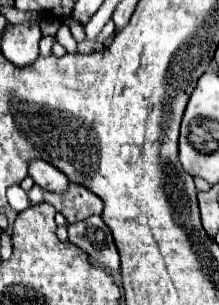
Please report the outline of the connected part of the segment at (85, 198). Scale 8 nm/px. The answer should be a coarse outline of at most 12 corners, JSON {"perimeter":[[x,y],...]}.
{"perimeter":[[69,183],[63,195],[33,185],[31,205],[51,203],[67,223],[101,215],[103,201],[87,187]]}

